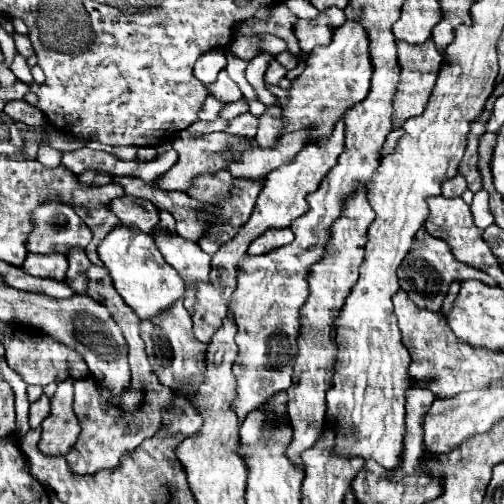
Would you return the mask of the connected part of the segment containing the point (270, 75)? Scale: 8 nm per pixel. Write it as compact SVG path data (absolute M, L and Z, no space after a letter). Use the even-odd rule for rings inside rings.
M275 60L275 62L267 68L267 82L269 82L269 84L279 84L279 80L281 80L283 76L287 76L287 72L289 72L289 70Z

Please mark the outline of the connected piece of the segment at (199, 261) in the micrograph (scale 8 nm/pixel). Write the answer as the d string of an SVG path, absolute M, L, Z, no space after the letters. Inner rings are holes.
M159 226L155 228L157 232L157 248L161 250L163 258L167 264L171 264L179 276L185 282L185 308L193 314L195 312L195 284L199 280L209 282L209 272L211 272L211 256L207 256L199 244L193 244L189 240L183 240L181 236L169 236L165 230Z

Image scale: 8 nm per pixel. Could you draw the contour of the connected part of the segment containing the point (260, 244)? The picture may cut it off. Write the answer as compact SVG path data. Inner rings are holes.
M269 228L267 232L263 232L263 236L253 240L253 244L249 246L249 254L265 254L279 246L289 244L291 240L293 240L291 228Z

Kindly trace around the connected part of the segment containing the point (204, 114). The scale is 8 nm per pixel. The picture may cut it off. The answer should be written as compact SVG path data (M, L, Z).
M209 96L209 98L205 100L201 112L199 112L199 118L201 118L201 120L215 120L215 118L219 118L219 114L221 114L221 110L223 110L225 106L227 106L225 102L217 100L215 96Z

